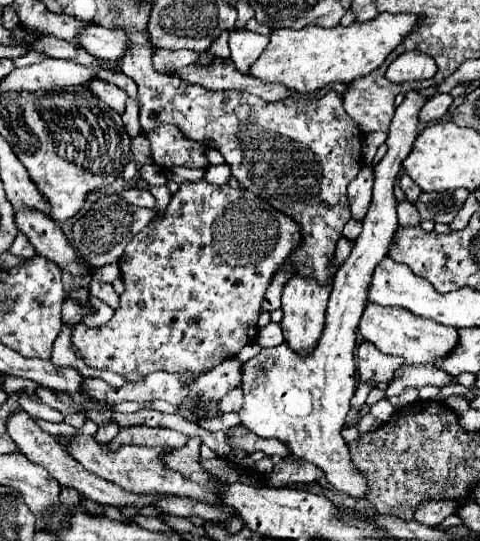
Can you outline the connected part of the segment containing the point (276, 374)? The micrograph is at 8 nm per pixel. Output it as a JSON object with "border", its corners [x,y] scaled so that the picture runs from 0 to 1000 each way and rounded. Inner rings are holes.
{"border":[[[852,168],[844,187],[823,201],[823,216],[815,224],[802,261],[810,279],[781,305],[777,320],[777,372],[756,409],[756,427],[740,442],[740,457],[727,479],[706,494],[698,508],[694,538],[685,549],[685,586],[677,593],[665,638],[644,660],[619,656],[594,638],[548,645],[535,660],[510,671],[510,697],[502,712],[510,738],[498,760],[502,786],[510,786],[523,800],[540,808],[581,811],[585,819],[594,819],[610,845],[660,860],[702,908],[715,908],[735,922],[760,922],[769,911],[765,882],[731,856],[723,819],[710,808],[719,767],[731,752],[727,741],[740,730],[744,601],[769,560],[765,538],[773,527],[777,497],[806,471],[819,431],[831,420],[819,342],[835,316],[835,301],[856,283],[860,261],[873,242],[869,213],[885,187],[890,179],[877,179],[869,168]]]}

